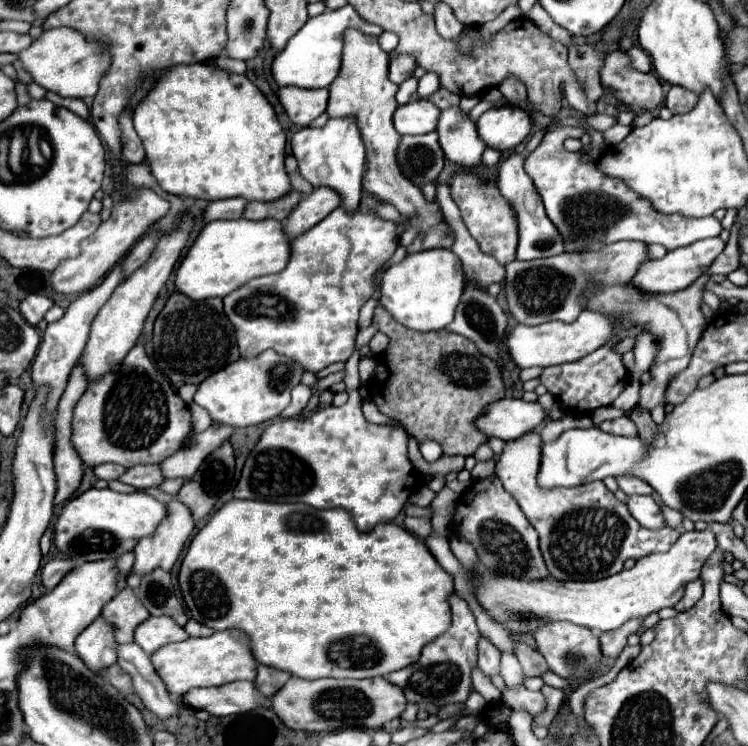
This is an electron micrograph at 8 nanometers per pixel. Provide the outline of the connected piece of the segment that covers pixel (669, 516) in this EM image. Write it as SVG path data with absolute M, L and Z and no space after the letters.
M653 492L653 498L655 498L655 500L657 500L657 504L661 506L661 512L663 512L665 524L667 524L667 526L671 526L671 528L679 528L679 526L681 526L681 522L683 522L683 514L675 512L673 508L667 508L667 506L661 502L661 498L659 498L659 494L657 494L657 492Z

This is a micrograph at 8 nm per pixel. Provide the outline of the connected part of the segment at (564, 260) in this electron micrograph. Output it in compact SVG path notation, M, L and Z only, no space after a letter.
M623 240L609 244L603 252L587 252L587 256L559 254L551 258L539 258L531 262L513 260L509 262L509 276L505 278L507 302L513 318L519 324L541 324L549 320L573 322L579 312L579 292L591 284L591 278L597 284L621 284L629 282L639 266L649 260L649 246L637 240Z

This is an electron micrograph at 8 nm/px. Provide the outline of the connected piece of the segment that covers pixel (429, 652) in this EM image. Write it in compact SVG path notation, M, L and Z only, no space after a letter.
M451 594L449 606L451 606L451 626L447 628L447 632L437 636L431 644L425 644L417 662L385 676L389 682L403 688L409 702L445 706L445 704L465 702L469 692L473 690L471 670L477 666L479 630L475 624L475 616L471 614L463 598L459 598L457 594Z

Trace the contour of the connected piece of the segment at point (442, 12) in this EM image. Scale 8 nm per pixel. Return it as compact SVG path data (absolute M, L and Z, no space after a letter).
M439 2L435 6L435 24L437 24L437 30L439 34L445 38L445 40L457 40L457 36L463 32L463 24L455 18L455 14L451 12L451 8L447 8L447 4Z

